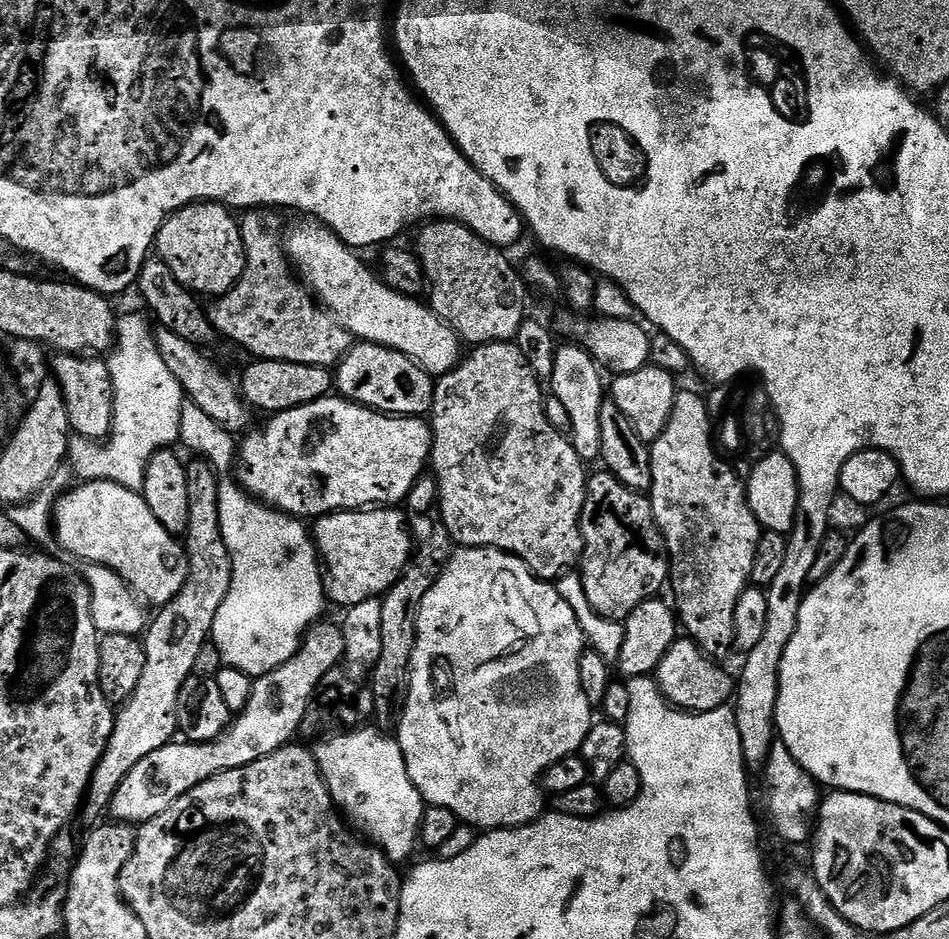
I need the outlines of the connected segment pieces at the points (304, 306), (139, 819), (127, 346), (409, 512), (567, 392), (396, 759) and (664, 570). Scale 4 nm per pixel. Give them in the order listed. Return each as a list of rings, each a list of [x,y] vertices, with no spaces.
[[[260,214],[245,216],[248,217],[239,221],[240,237],[244,240],[244,273],[225,296],[217,296],[207,305],[208,321],[223,339],[225,336],[226,339],[241,344],[249,352],[249,357],[298,362],[323,368],[339,365],[352,347],[354,337],[336,321],[335,316],[327,308],[318,303],[311,291],[294,275],[281,237],[279,240],[274,233],[268,232],[268,224]]]
[[[317,622],[308,629],[303,640],[300,641],[300,649],[286,661],[282,666],[267,672],[265,676],[258,676],[253,679],[250,702],[228,725],[228,729],[218,738],[214,738],[205,744],[194,744],[191,742],[173,742],[162,746],[162,750],[154,750],[154,754],[146,754],[126,778],[118,786],[118,790],[112,795],[110,805],[111,819],[113,821],[129,826],[139,826],[147,820],[153,820],[162,810],[174,806],[182,794],[194,790],[202,782],[206,782],[212,776],[220,772],[234,770],[246,766],[250,762],[258,762],[258,758],[266,758],[274,754],[274,750],[285,748],[288,744],[297,739],[302,718],[306,718],[306,710],[310,706],[316,689],[324,682],[324,677],[331,676],[337,671],[338,665],[344,660],[344,629],[339,623],[324,624]]]
[[[121,315],[116,321],[116,342],[106,360],[114,402],[112,433],[103,442],[73,435],[68,441],[67,459],[71,471],[77,477],[80,475],[81,481],[109,480],[138,493],[144,490],[148,459],[171,449],[172,443],[175,445],[179,441],[182,410],[186,403],[178,378],[174,378],[166,362],[162,362],[153,325],[149,317],[144,316]]]
[[[421,478],[416,481],[406,501],[406,519],[414,541],[414,551],[398,582],[394,582],[394,586],[382,597],[382,654],[370,669],[374,724],[380,730],[395,729],[404,715],[412,673],[412,655],[418,634],[418,610],[422,606],[422,598],[426,598],[430,586],[438,582],[442,569],[447,566],[454,551],[454,541],[446,530],[440,509],[440,486],[435,479]]]
[[[571,342],[557,347],[554,370],[550,379],[551,395],[562,402],[570,418],[570,439],[574,450],[585,462],[600,460],[602,450],[602,406],[606,399],[606,384],[600,381],[602,369],[592,358],[591,352],[579,343]]]
[[[372,726],[345,730],[321,739],[317,743],[321,744],[314,748],[314,755],[337,809],[351,821],[357,833],[367,837],[393,864],[400,866],[403,865],[403,860],[410,859],[412,851],[418,848],[420,823],[424,817],[426,805],[414,782],[410,782],[410,774],[406,770],[399,739],[392,737],[391,740],[388,736],[391,735]]]
[[[599,470],[600,472],[592,472],[588,477],[588,493],[584,499],[584,509],[580,515],[580,533],[584,539],[584,554],[580,557],[578,565],[578,575],[582,586],[584,587],[584,593],[586,598],[590,602],[590,606],[600,616],[606,617],[608,620],[614,620],[617,622],[623,622],[628,619],[628,615],[635,610],[638,606],[642,606],[642,602],[653,599],[657,595],[656,592],[660,587],[667,585],[670,580],[670,557],[668,554],[668,547],[664,541],[664,535],[660,532],[658,522],[654,518],[654,510],[652,509],[651,499],[645,493],[635,492],[630,490],[622,482],[618,482],[618,478],[614,478],[612,473],[607,470]]]

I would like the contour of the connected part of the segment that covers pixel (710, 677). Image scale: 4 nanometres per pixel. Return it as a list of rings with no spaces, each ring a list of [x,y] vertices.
[[[677,638],[666,650],[662,662],[656,667],[654,679],[660,692],[668,699],[668,703],[686,712],[709,712],[715,708],[725,707],[733,699],[738,687],[737,681],[724,668],[716,668],[717,661],[707,656],[690,638]]]

